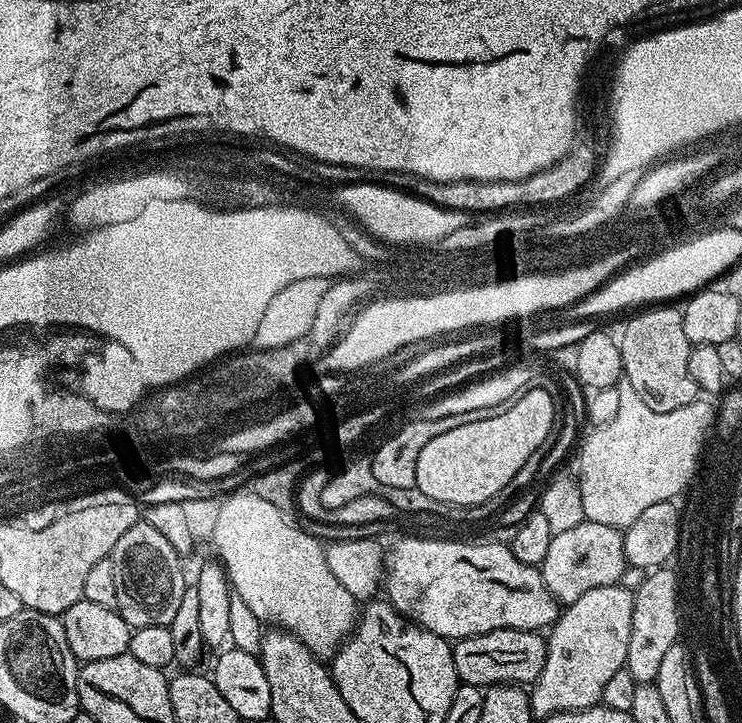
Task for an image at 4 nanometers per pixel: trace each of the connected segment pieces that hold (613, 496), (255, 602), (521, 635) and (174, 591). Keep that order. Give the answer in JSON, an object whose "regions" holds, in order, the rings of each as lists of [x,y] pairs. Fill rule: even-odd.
{"regions":[[[[621,379],[618,385],[618,411],[614,413],[614,418],[593,427],[592,433],[585,438],[584,445],[580,448],[578,479],[582,490],[584,519],[623,530],[630,527],[649,506],[654,506],[654,502],[675,501],[676,489],[688,479],[687,472],[693,472],[692,462],[696,457],[700,437],[705,437],[713,430],[718,416],[718,412],[716,414],[704,400],[707,399],[697,398],[694,402],[669,412],[650,410],[650,406],[642,402],[638,390],[634,390],[628,380]]],[[[237,490],[219,501],[218,522],[215,523],[210,544],[216,547],[215,555],[228,574],[228,583],[250,606],[262,622],[298,637],[318,658],[328,658],[352,635],[358,623],[358,601],[330,574],[324,557],[325,545],[314,539],[303,527],[295,528],[289,517],[278,506],[258,498],[258,494]]],[[[517,628],[490,630],[486,634],[457,640],[452,644],[456,679],[477,686],[528,686],[536,681],[538,674],[542,674],[542,666],[546,666],[547,649],[547,639],[539,631],[527,632]]],[[[137,522],[114,542],[114,550],[111,554],[114,562],[114,583],[118,586],[118,602],[116,611],[131,629],[142,626],[162,626],[167,628],[170,622],[174,622],[174,613],[178,611],[178,606],[182,602],[182,594],[186,587],[184,581],[184,568],[180,565],[181,553],[178,553],[166,542],[166,538],[159,530],[154,530],[147,522]]]]}

